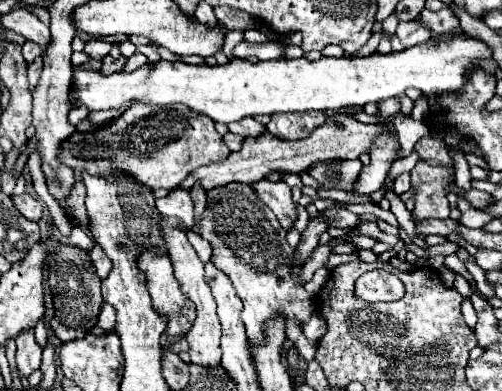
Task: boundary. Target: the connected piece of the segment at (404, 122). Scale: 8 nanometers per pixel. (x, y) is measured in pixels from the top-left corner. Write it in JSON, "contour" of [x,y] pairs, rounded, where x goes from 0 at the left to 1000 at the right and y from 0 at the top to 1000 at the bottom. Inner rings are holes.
{"contour":[[[803,289],[791,294],[791,304],[783,304],[783,315],[791,315],[791,340],[795,340],[795,366],[799,366],[799,402],[811,402],[823,386],[823,371],[855,345],[855,325],[839,309],[827,309],[823,299],[807,299]]]}

